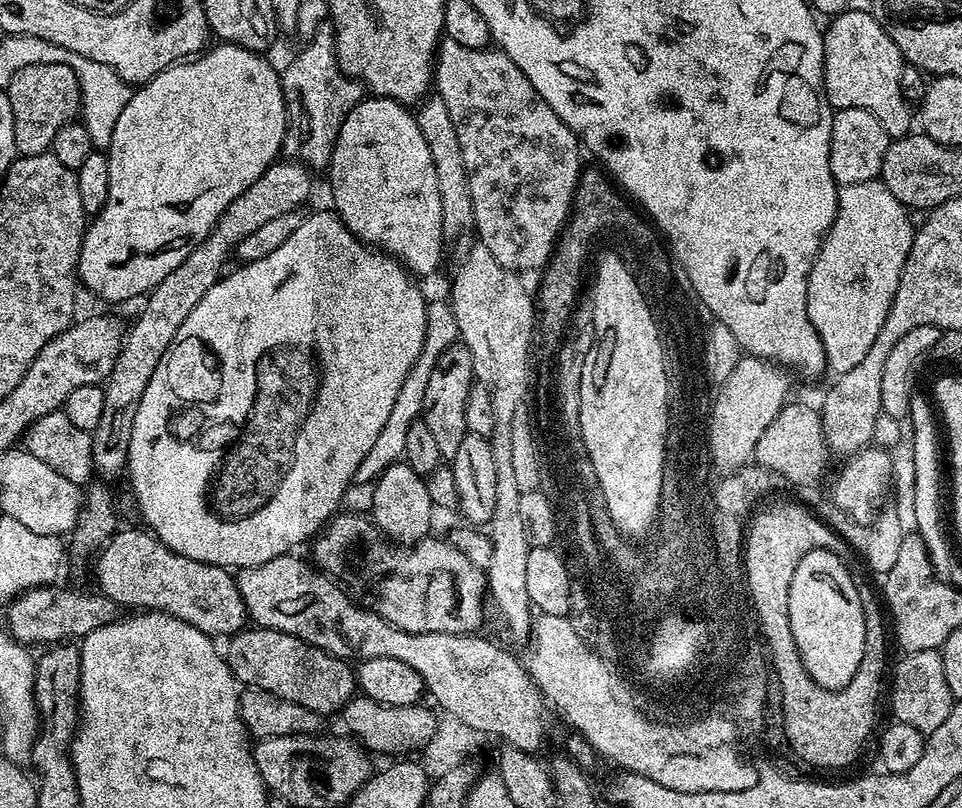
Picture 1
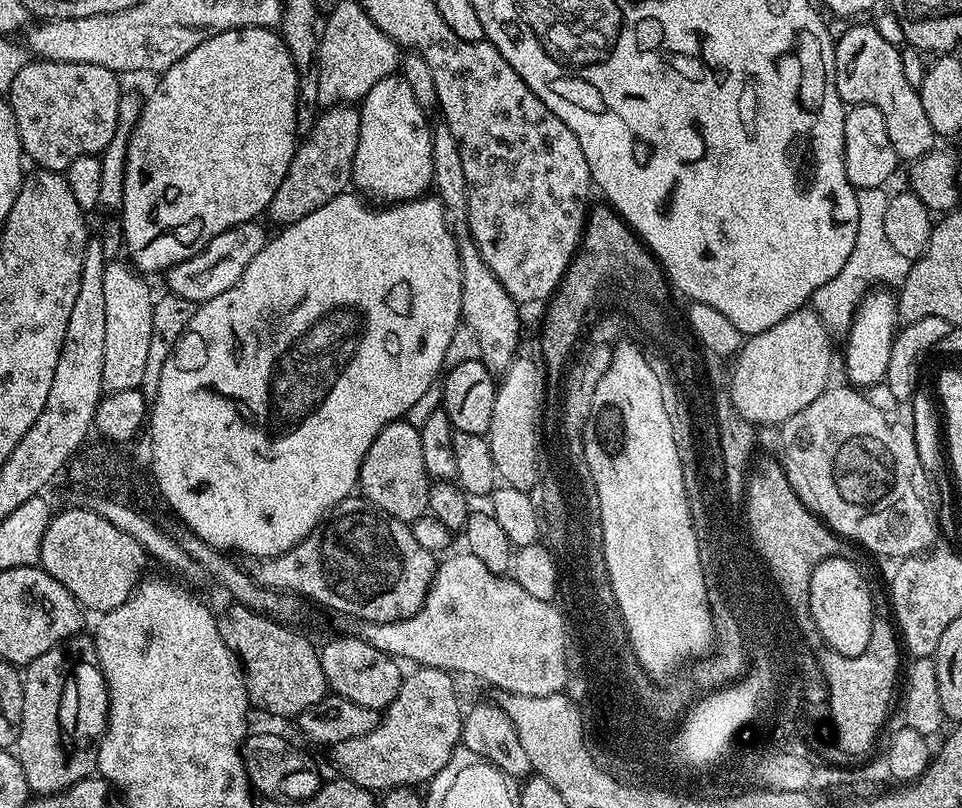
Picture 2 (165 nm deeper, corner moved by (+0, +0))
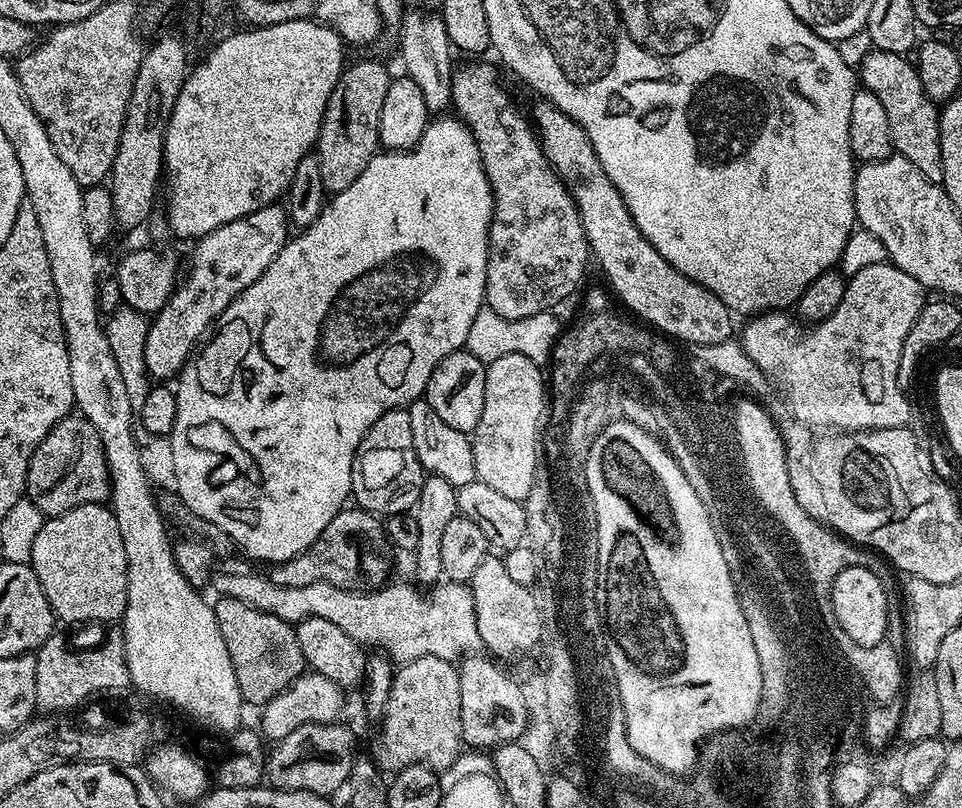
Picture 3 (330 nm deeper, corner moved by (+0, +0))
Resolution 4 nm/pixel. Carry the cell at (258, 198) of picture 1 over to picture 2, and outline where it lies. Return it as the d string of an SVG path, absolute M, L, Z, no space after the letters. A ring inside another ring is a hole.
M332 106L319 113L311 134L296 145L290 170L286 178L282 178L282 186L274 190L267 219L272 219L276 226L293 224L306 218L306 214L314 214L318 206L326 206L330 198L349 191L354 170L354 150L358 148L359 125L360 110L356 106Z

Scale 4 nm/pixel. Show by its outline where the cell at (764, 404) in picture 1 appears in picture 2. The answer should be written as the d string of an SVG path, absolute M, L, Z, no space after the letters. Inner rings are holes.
M811 307L799 308L794 314L782 318L778 326L770 326L770 330L762 330L758 334L747 337L738 355L736 365L732 368L732 403L742 419L746 419L755 426L773 424L779 426L788 420L798 410L810 406L818 394L822 394L829 387L828 375L832 372L832 340L828 328L818 318L818 314Z

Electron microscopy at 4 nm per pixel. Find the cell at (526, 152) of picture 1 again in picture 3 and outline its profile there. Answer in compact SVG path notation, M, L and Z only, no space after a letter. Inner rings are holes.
M468 62L465 68L455 69L452 108L476 139L482 166L492 187L492 225L488 235L484 303L494 310L494 314L502 314L502 318L521 320L547 313L544 312L547 308L562 303L579 286L588 268L588 260L590 264L590 245L571 191L552 169L529 117L520 113L511 94L504 89L499 74L490 65L480 63L484 62Z

